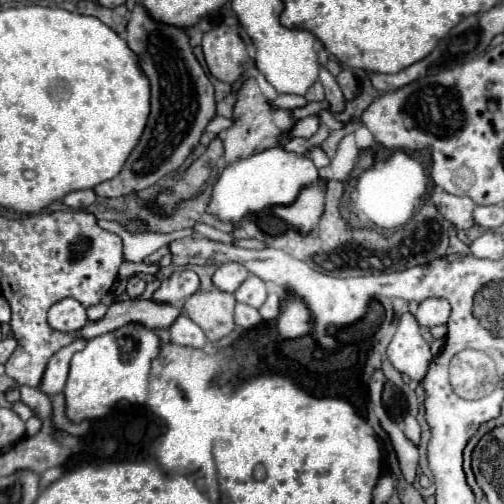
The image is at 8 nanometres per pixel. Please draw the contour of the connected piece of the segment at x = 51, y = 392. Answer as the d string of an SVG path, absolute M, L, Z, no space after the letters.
M75 338L69 346L63 346L59 352L55 352L47 364L47 370L41 378L41 384L39 384L39 390L45 392L47 396L55 396L59 394L63 388L65 388L65 380L67 380L67 374L69 374L69 362L71 362L71 356L79 350L83 350L87 344L85 338Z

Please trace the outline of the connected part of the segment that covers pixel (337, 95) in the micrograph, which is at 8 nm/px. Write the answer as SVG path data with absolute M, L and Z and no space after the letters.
M321 68L321 72L319 72L319 82L321 82L323 88L325 88L325 98L327 98L327 102L331 104L331 112L333 112L333 114L343 112L347 100L345 100L345 96L343 96L341 88L337 86L335 78L327 72L327 68Z

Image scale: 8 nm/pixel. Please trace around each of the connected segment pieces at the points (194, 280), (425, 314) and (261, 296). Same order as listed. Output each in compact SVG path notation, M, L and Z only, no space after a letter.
M179 270L161 282L161 286L153 294L153 300L159 304L181 306L197 290L199 290L199 276L193 270Z
M427 298L417 308L417 322L427 328L445 324L449 316L451 316L451 304L445 298Z
M249 276L237 290L235 290L235 298L237 302L245 302L253 308L259 308L265 298L267 298L267 288L265 288L265 282L257 276Z

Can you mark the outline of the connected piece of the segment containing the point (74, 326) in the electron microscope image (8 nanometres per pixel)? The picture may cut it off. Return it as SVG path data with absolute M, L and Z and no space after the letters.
M63 298L49 308L49 326L59 332L75 334L89 324L85 308L75 298Z

